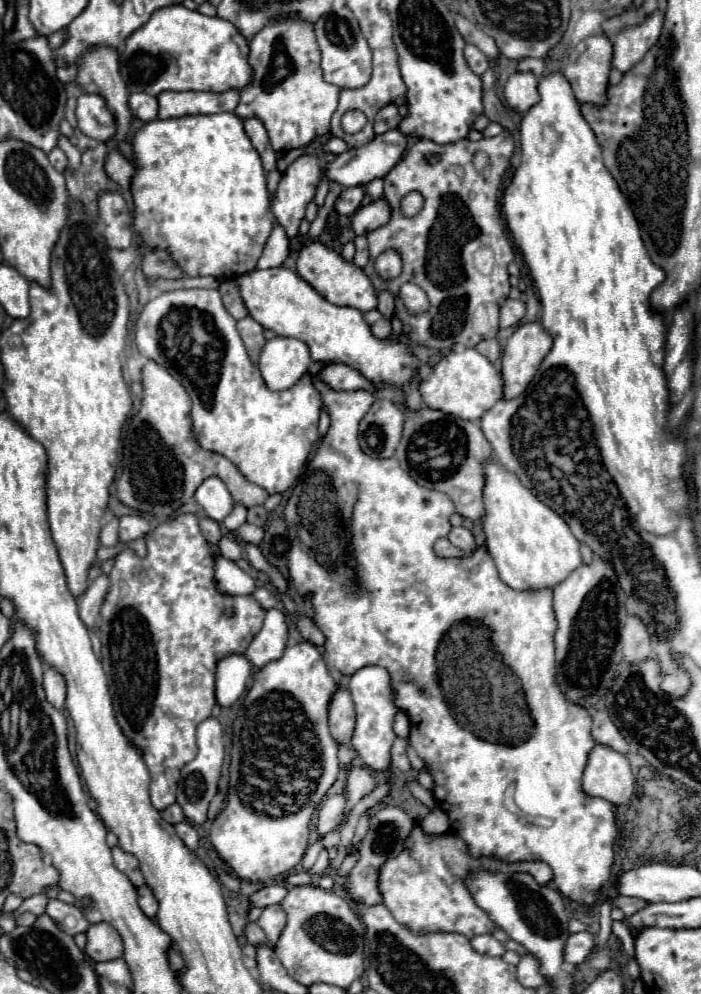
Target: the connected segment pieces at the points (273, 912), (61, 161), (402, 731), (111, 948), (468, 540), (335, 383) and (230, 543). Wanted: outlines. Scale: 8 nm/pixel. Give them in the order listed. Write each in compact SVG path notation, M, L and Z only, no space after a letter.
M273 904L263 910L259 918L259 926L267 934L267 940L271 946L275 946L275 942L279 940L279 934L285 928L285 920L287 920L287 914L281 910L281 904Z
M53 148L53 150L49 152L49 162L55 166L55 170L63 172L65 166L67 166L67 156L63 154L61 148Z
M405 712L395 714L393 722L395 722L395 724L393 724L395 734L397 734L399 738L407 738L407 736L409 736L409 720L407 720L407 714L405 714Z
M107 922L91 924L85 934L87 934L85 954L89 958L93 958L95 962L107 962L107 960L119 958L123 954L121 936Z
M459 526L459 528L453 528L451 532L449 532L449 542L453 544L453 546L457 546L457 548L461 548L463 552L467 552L467 554L471 554L477 546L475 546L475 538L473 538L473 534L467 530L467 528L463 528L463 526Z
M329 364L319 370L319 374L313 376L315 380L327 384L329 388L341 392L341 390L373 390L373 384L365 380L357 370L349 368L347 364Z
M221 538L221 542L219 542L219 550L221 550L221 556L225 556L227 560L231 560L231 562L237 562L239 558L243 558L243 550L241 550L241 546L235 542L235 540L231 540L231 538Z

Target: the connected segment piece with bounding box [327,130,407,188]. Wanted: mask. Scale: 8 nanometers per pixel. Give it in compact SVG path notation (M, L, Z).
M389 130L381 136L375 136L369 144L359 146L359 148L349 148L343 154L339 154L335 158L333 164L329 164L329 180L339 182L343 188L351 188L351 186L363 186L367 182L371 182L373 178L383 178L403 156L407 148L407 138L399 132L399 130Z

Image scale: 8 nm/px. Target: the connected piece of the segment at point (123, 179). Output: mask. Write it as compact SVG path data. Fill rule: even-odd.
M117 150L107 156L105 170L107 170L109 178L115 180L123 190L129 190L129 188L131 188L131 180L133 180L135 168L133 168L131 162L129 162L125 156L121 156Z

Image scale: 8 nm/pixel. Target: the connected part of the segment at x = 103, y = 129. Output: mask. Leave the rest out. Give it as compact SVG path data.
M81 94L77 100L77 124L79 130L99 142L107 142L115 134L115 118L107 110L105 100L99 94Z

